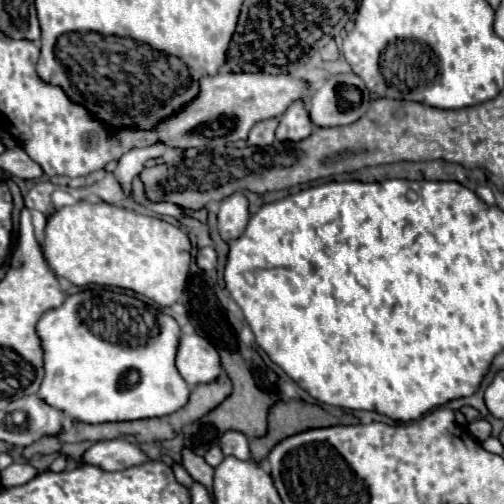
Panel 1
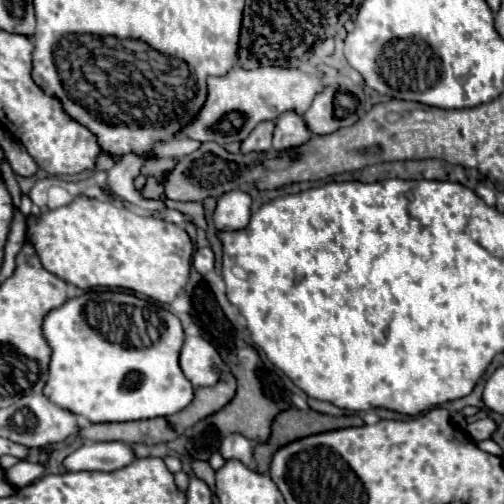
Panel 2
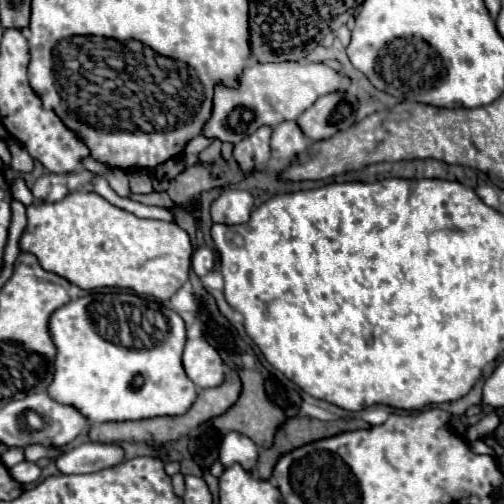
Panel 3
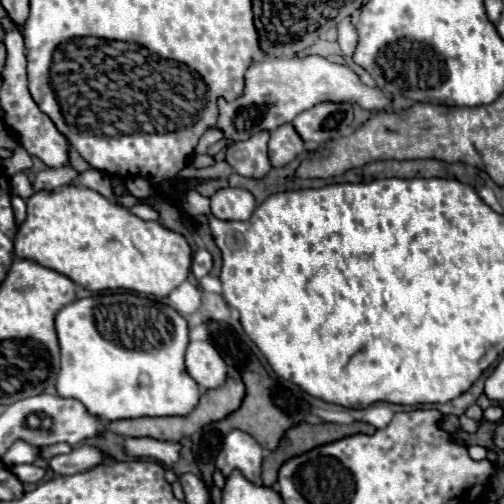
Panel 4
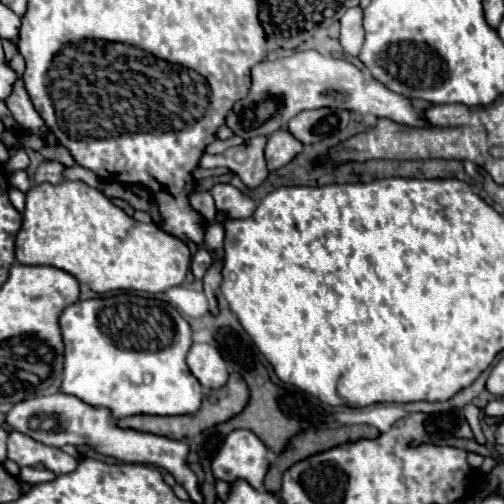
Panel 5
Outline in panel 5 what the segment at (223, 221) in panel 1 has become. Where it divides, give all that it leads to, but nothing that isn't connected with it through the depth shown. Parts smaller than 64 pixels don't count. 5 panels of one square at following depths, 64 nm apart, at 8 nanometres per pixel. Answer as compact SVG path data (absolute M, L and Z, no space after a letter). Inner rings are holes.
M216 184L212 188L212 196L216 202L216 212L220 212L224 218L248 218L256 208L256 202L232 184Z

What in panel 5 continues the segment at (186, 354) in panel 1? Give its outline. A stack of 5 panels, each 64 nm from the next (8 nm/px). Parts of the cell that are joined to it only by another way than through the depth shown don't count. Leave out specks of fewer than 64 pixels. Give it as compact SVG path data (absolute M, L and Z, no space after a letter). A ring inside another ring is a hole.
M192 344L188 368L204 388L220 388L228 380L226 362L212 344Z

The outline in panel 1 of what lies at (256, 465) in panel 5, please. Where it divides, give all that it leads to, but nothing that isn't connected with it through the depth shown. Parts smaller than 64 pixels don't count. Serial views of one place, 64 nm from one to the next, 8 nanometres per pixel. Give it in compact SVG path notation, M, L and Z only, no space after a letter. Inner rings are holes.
M230 430L230 432L224 432L224 436L220 438L220 446L222 446L222 452L228 456L236 456L240 460L248 460L250 458L250 450L248 450L248 438L242 434L242 432L236 432L236 430Z

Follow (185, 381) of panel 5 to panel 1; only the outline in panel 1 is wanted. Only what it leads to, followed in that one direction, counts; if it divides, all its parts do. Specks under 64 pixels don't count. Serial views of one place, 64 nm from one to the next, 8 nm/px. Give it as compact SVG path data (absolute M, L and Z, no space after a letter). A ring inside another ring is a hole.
M98 288L70 294L62 306L42 314L36 334L44 352L44 380L40 386L40 400L62 410L70 418L86 424L122 422L156 418L176 412L188 402L190 386L182 380L174 366L180 328L176 320L142 300L114 290Z

